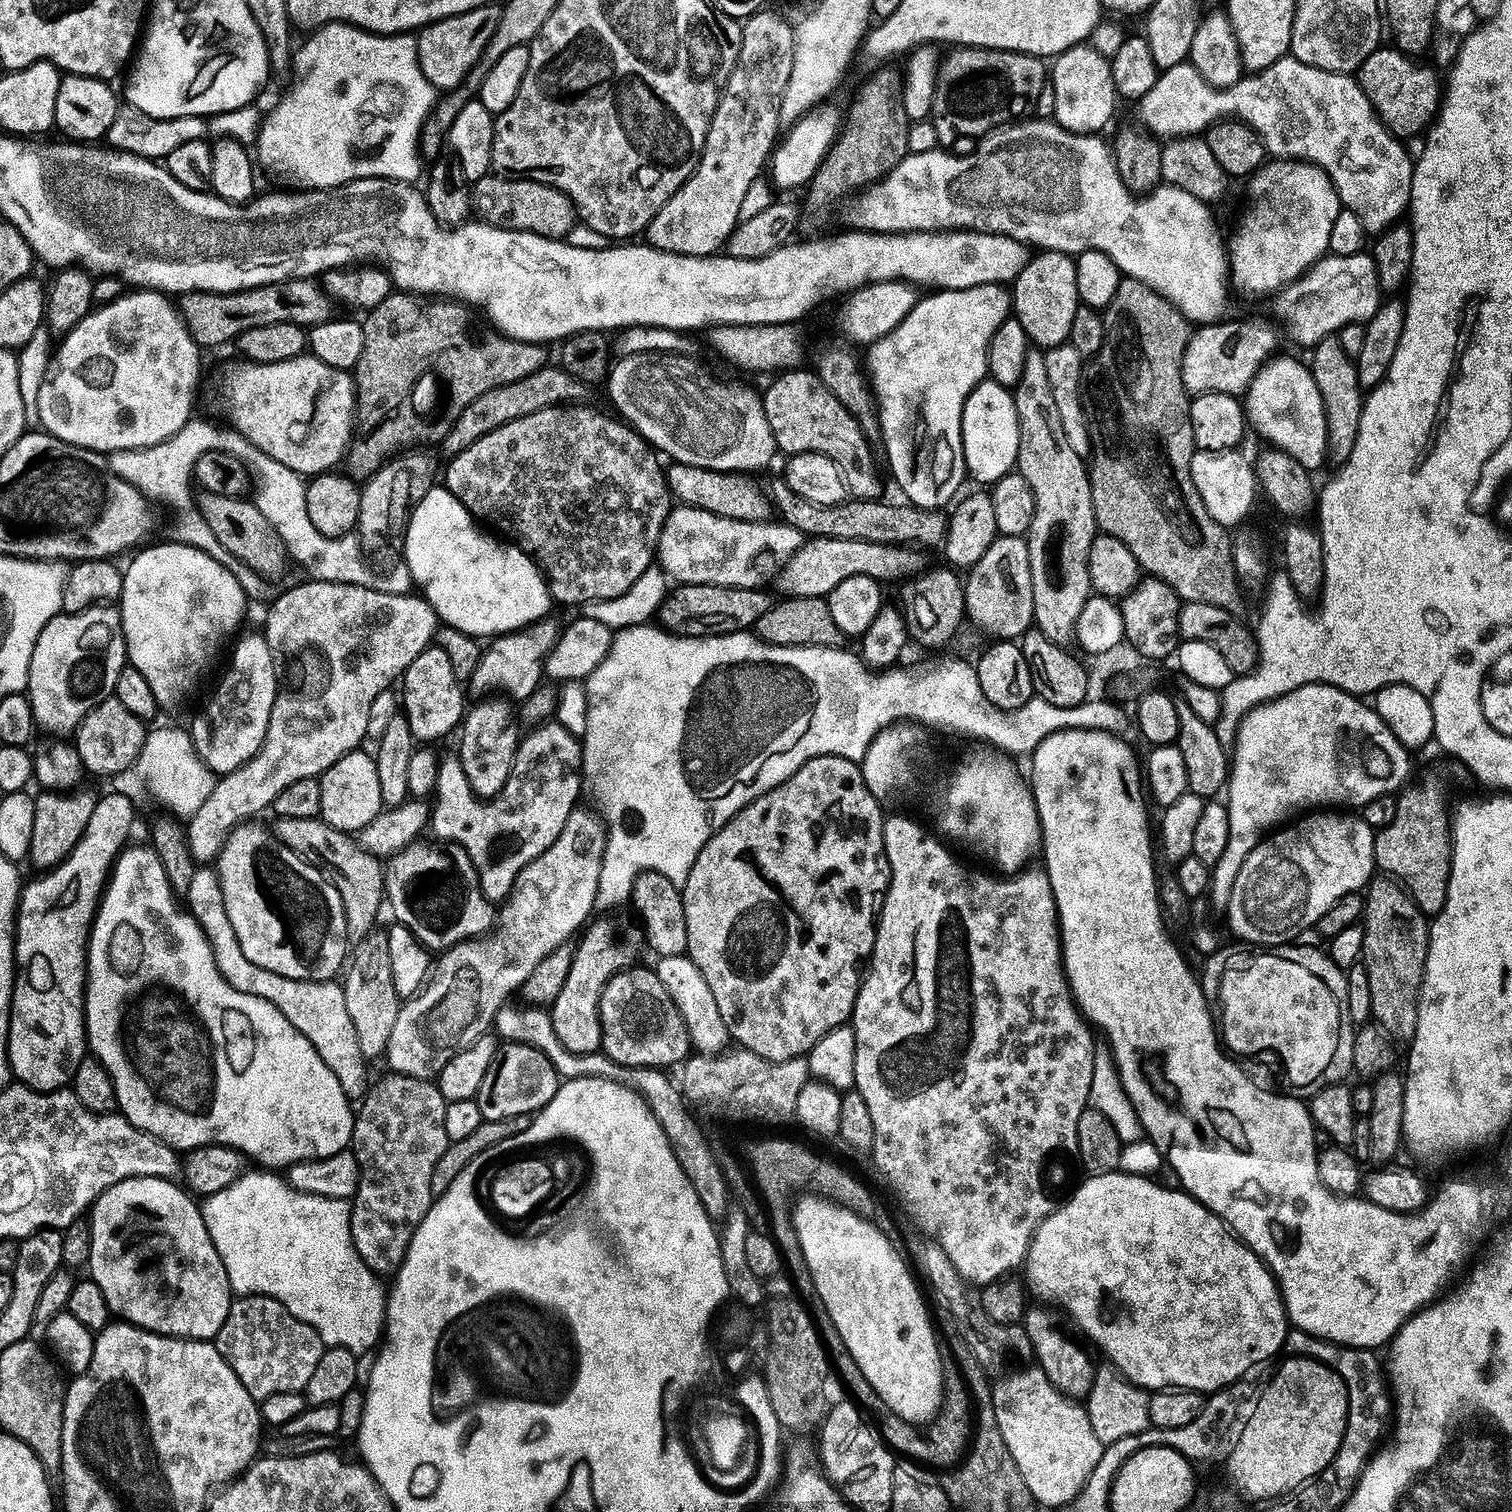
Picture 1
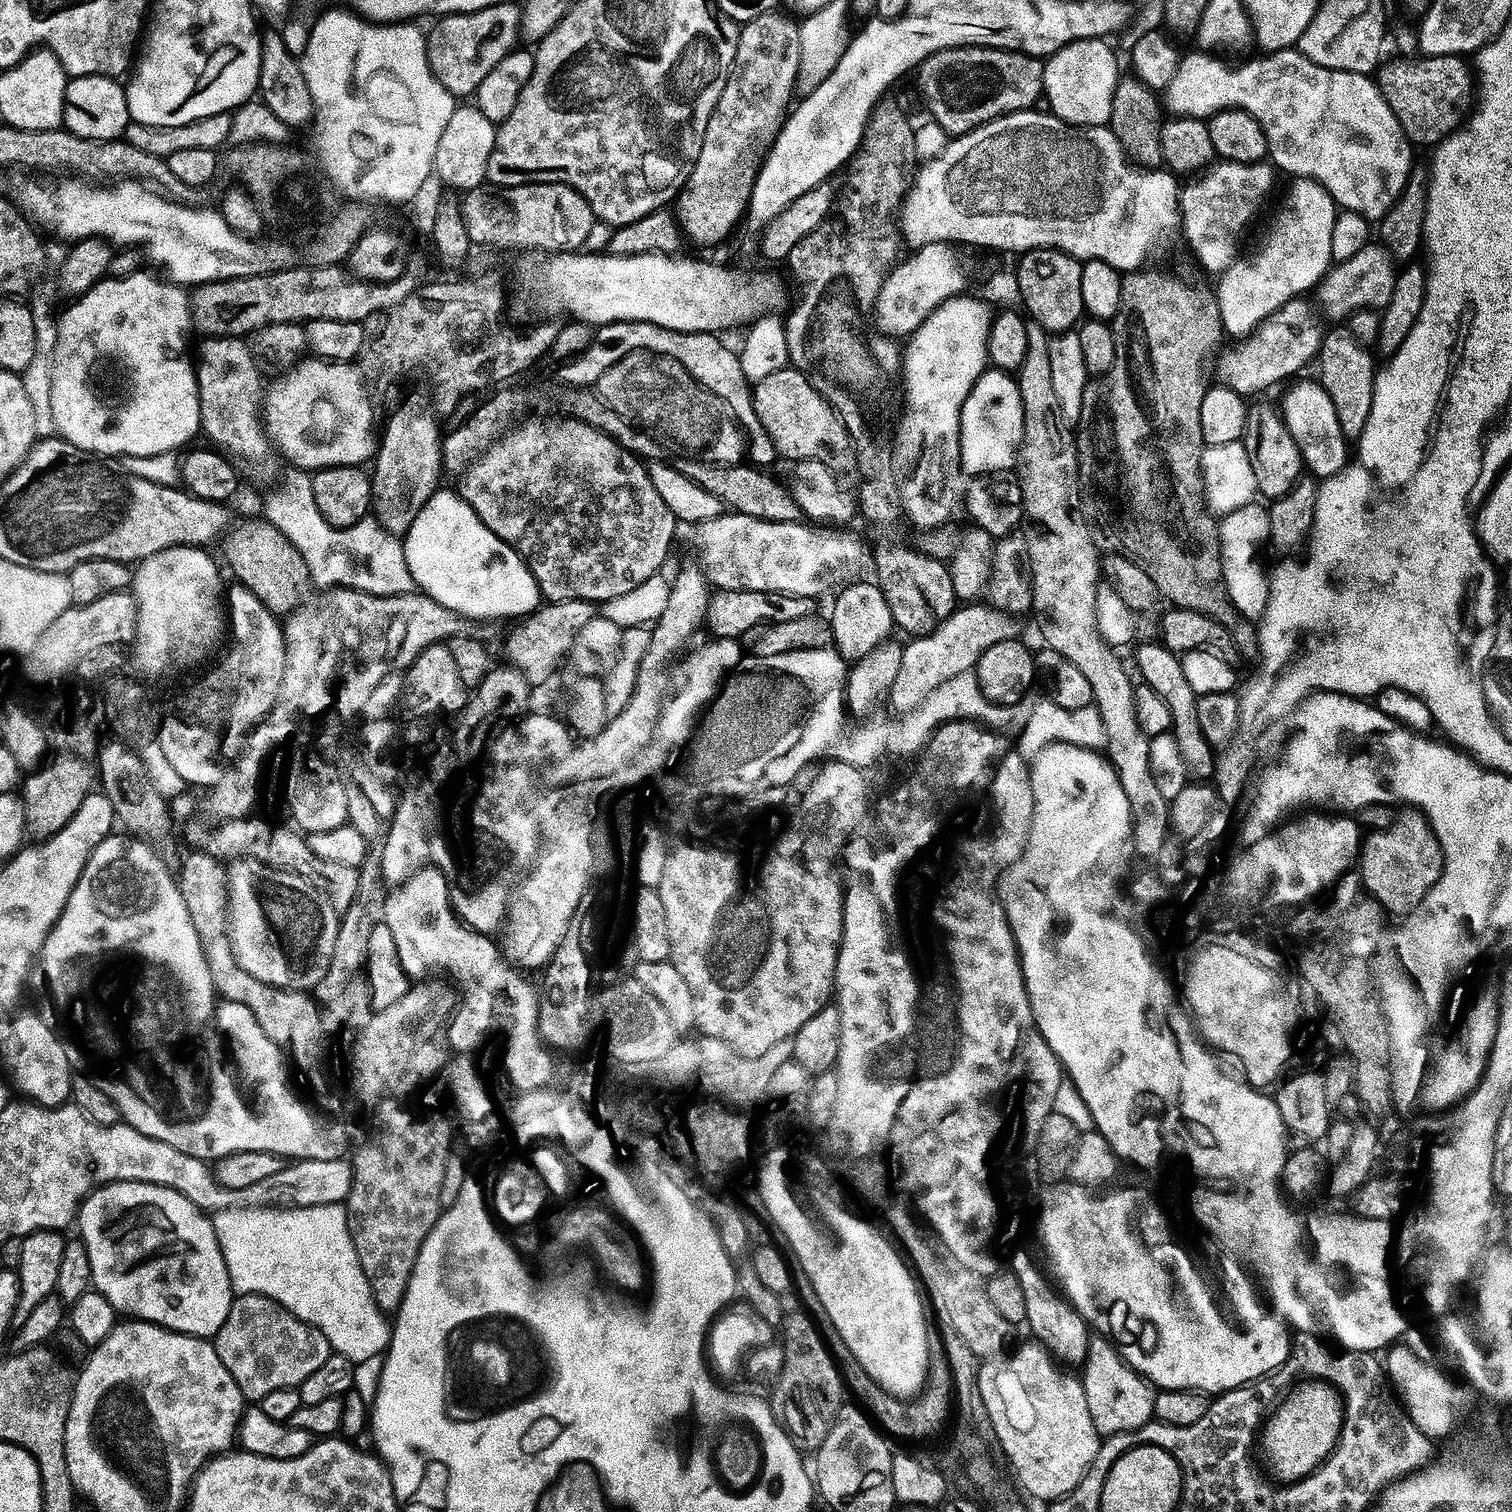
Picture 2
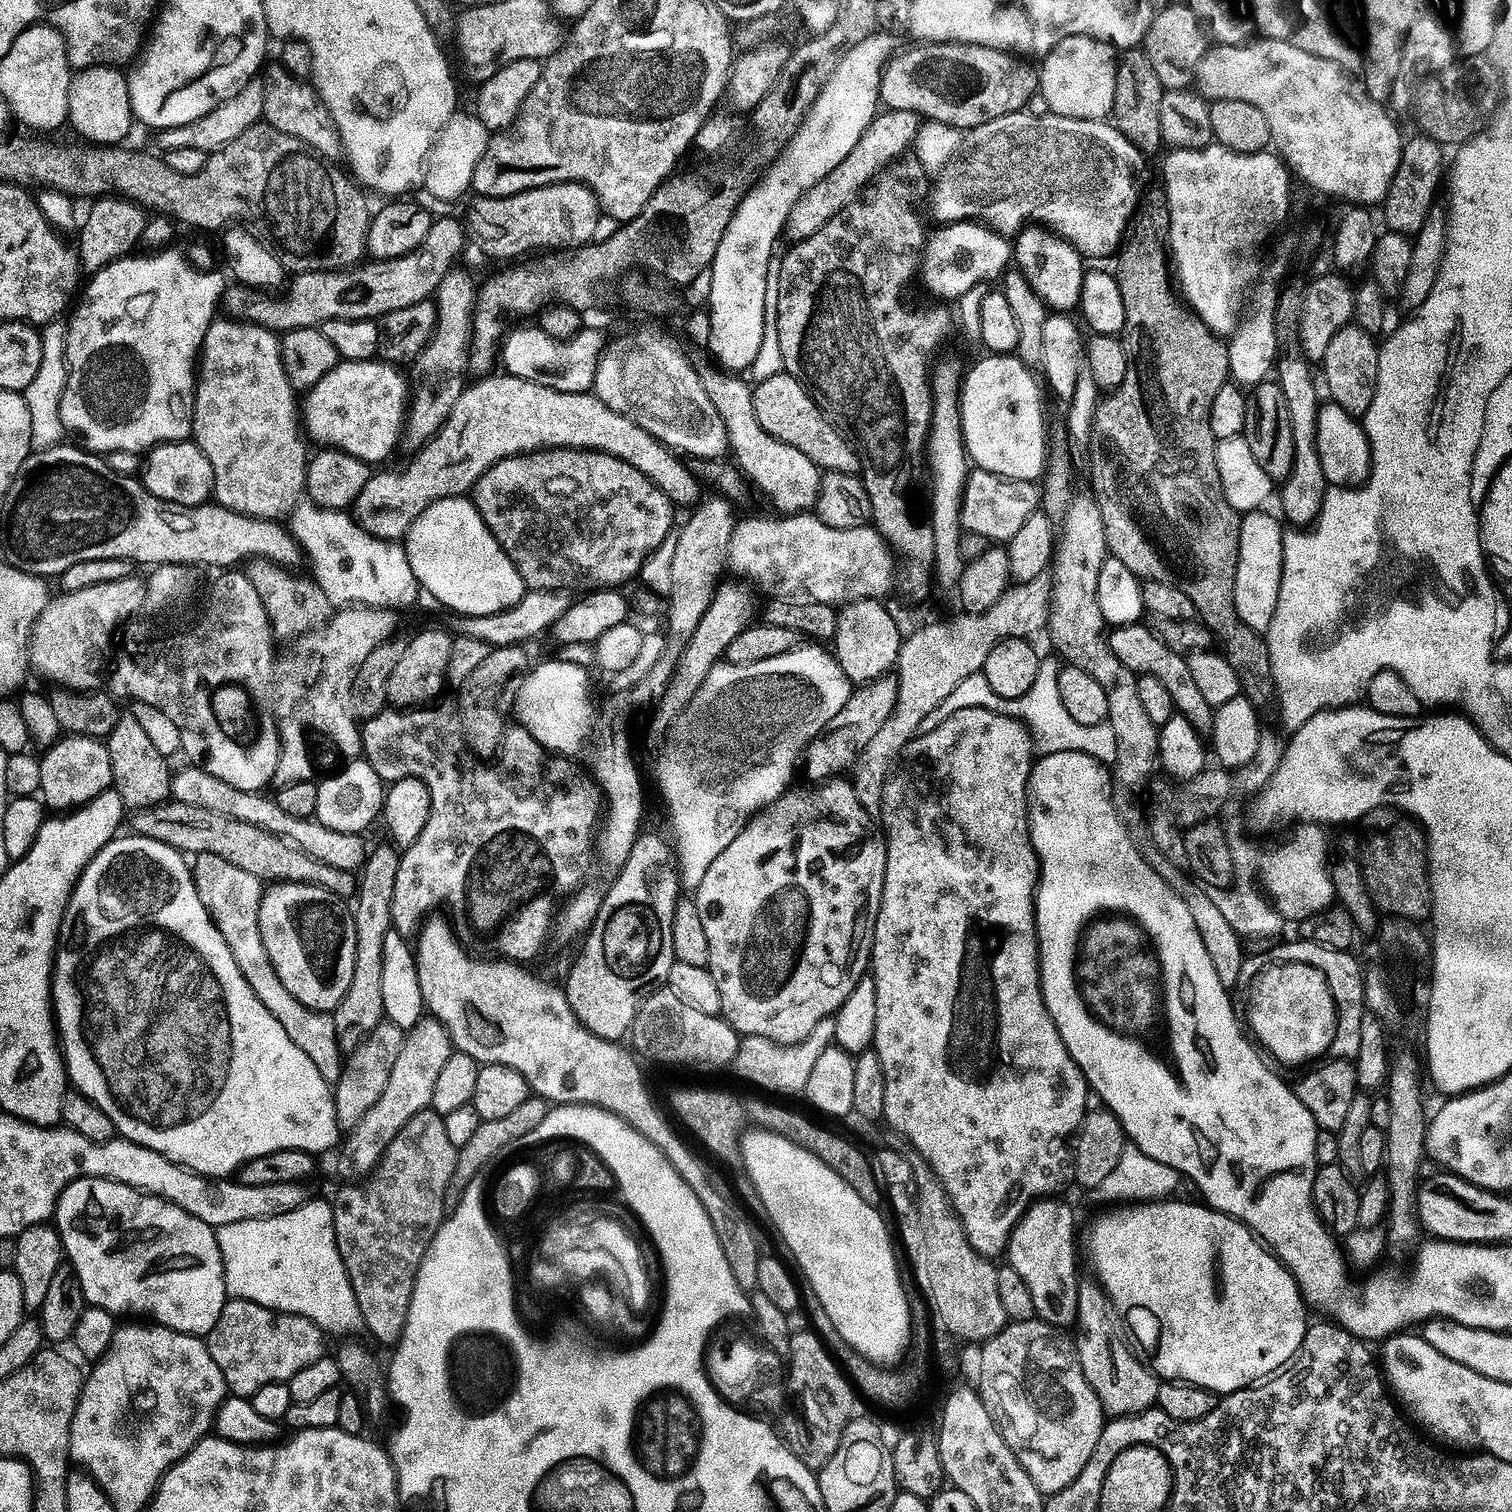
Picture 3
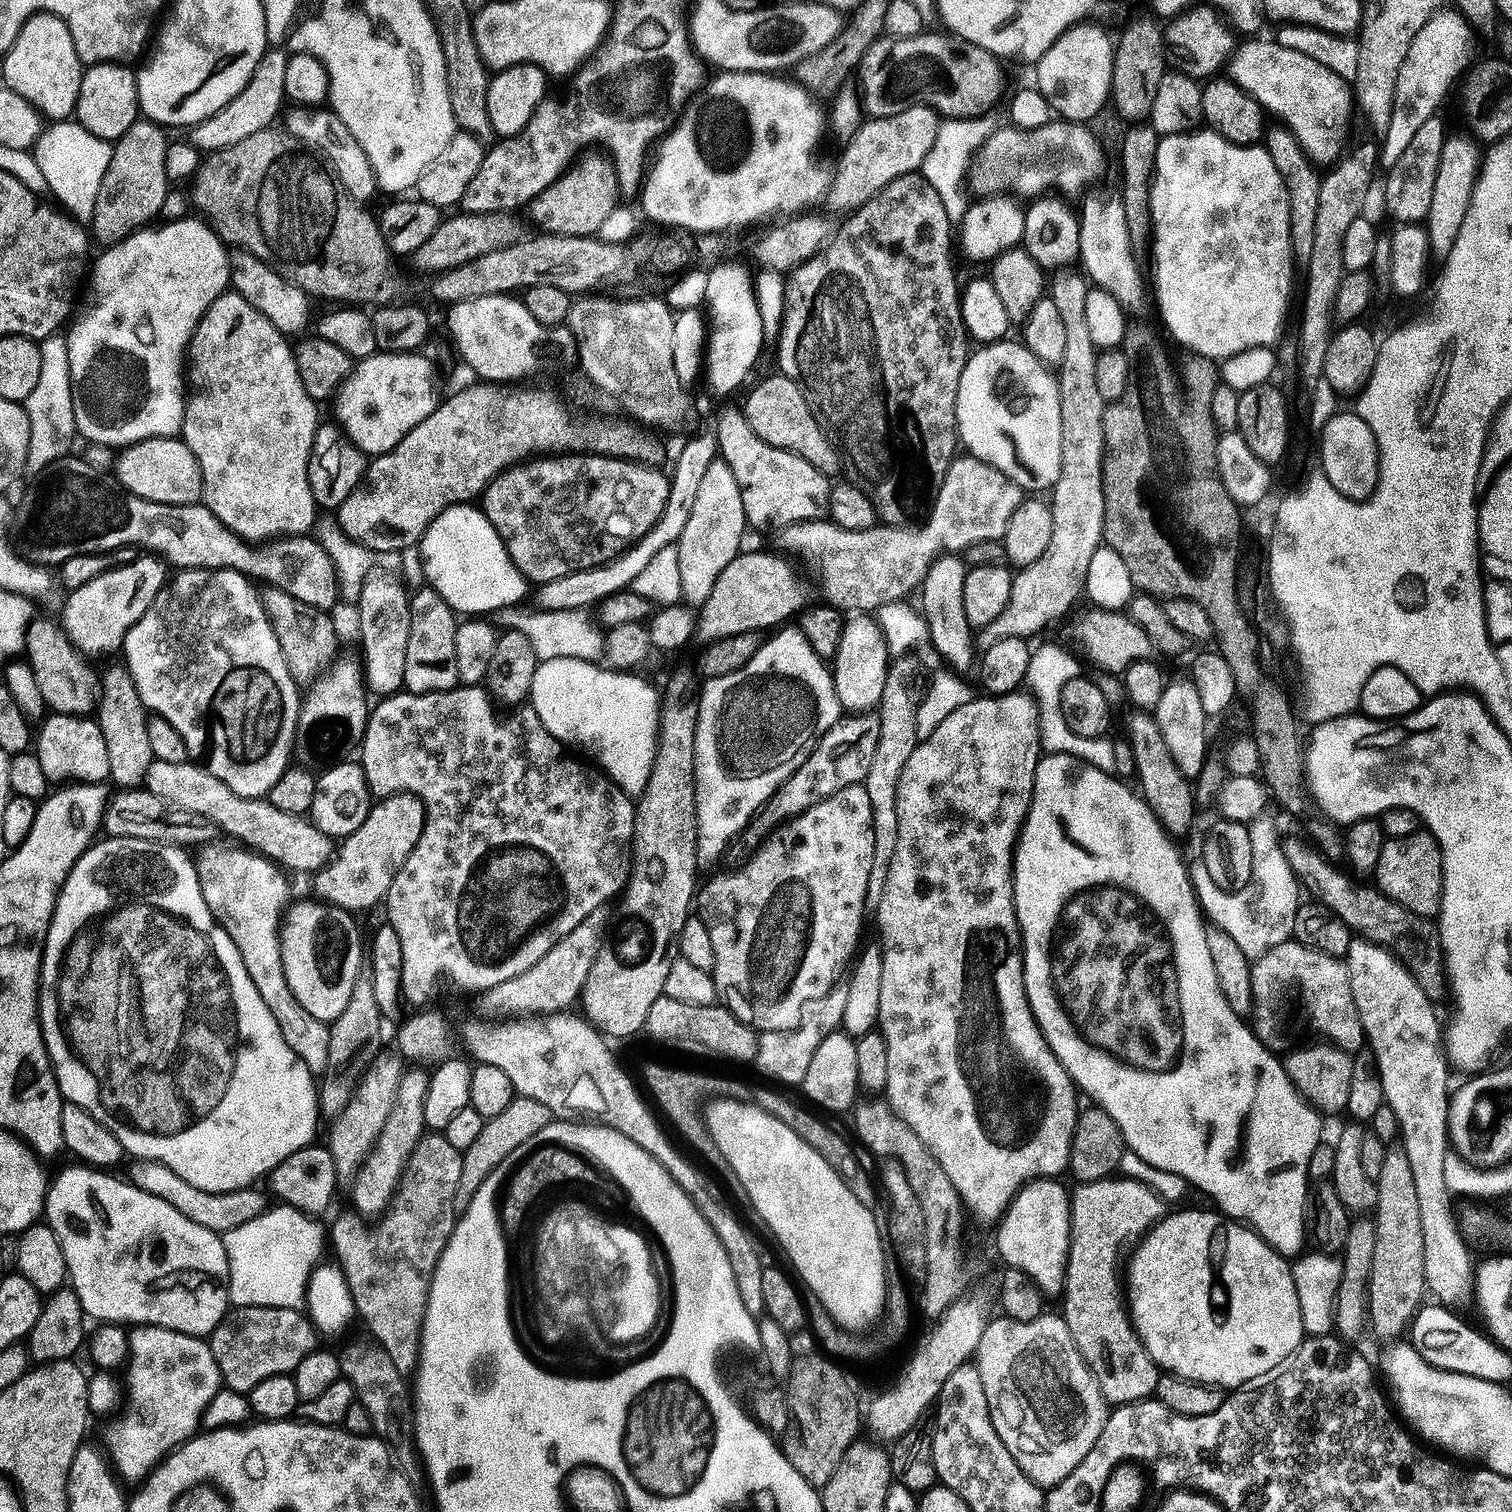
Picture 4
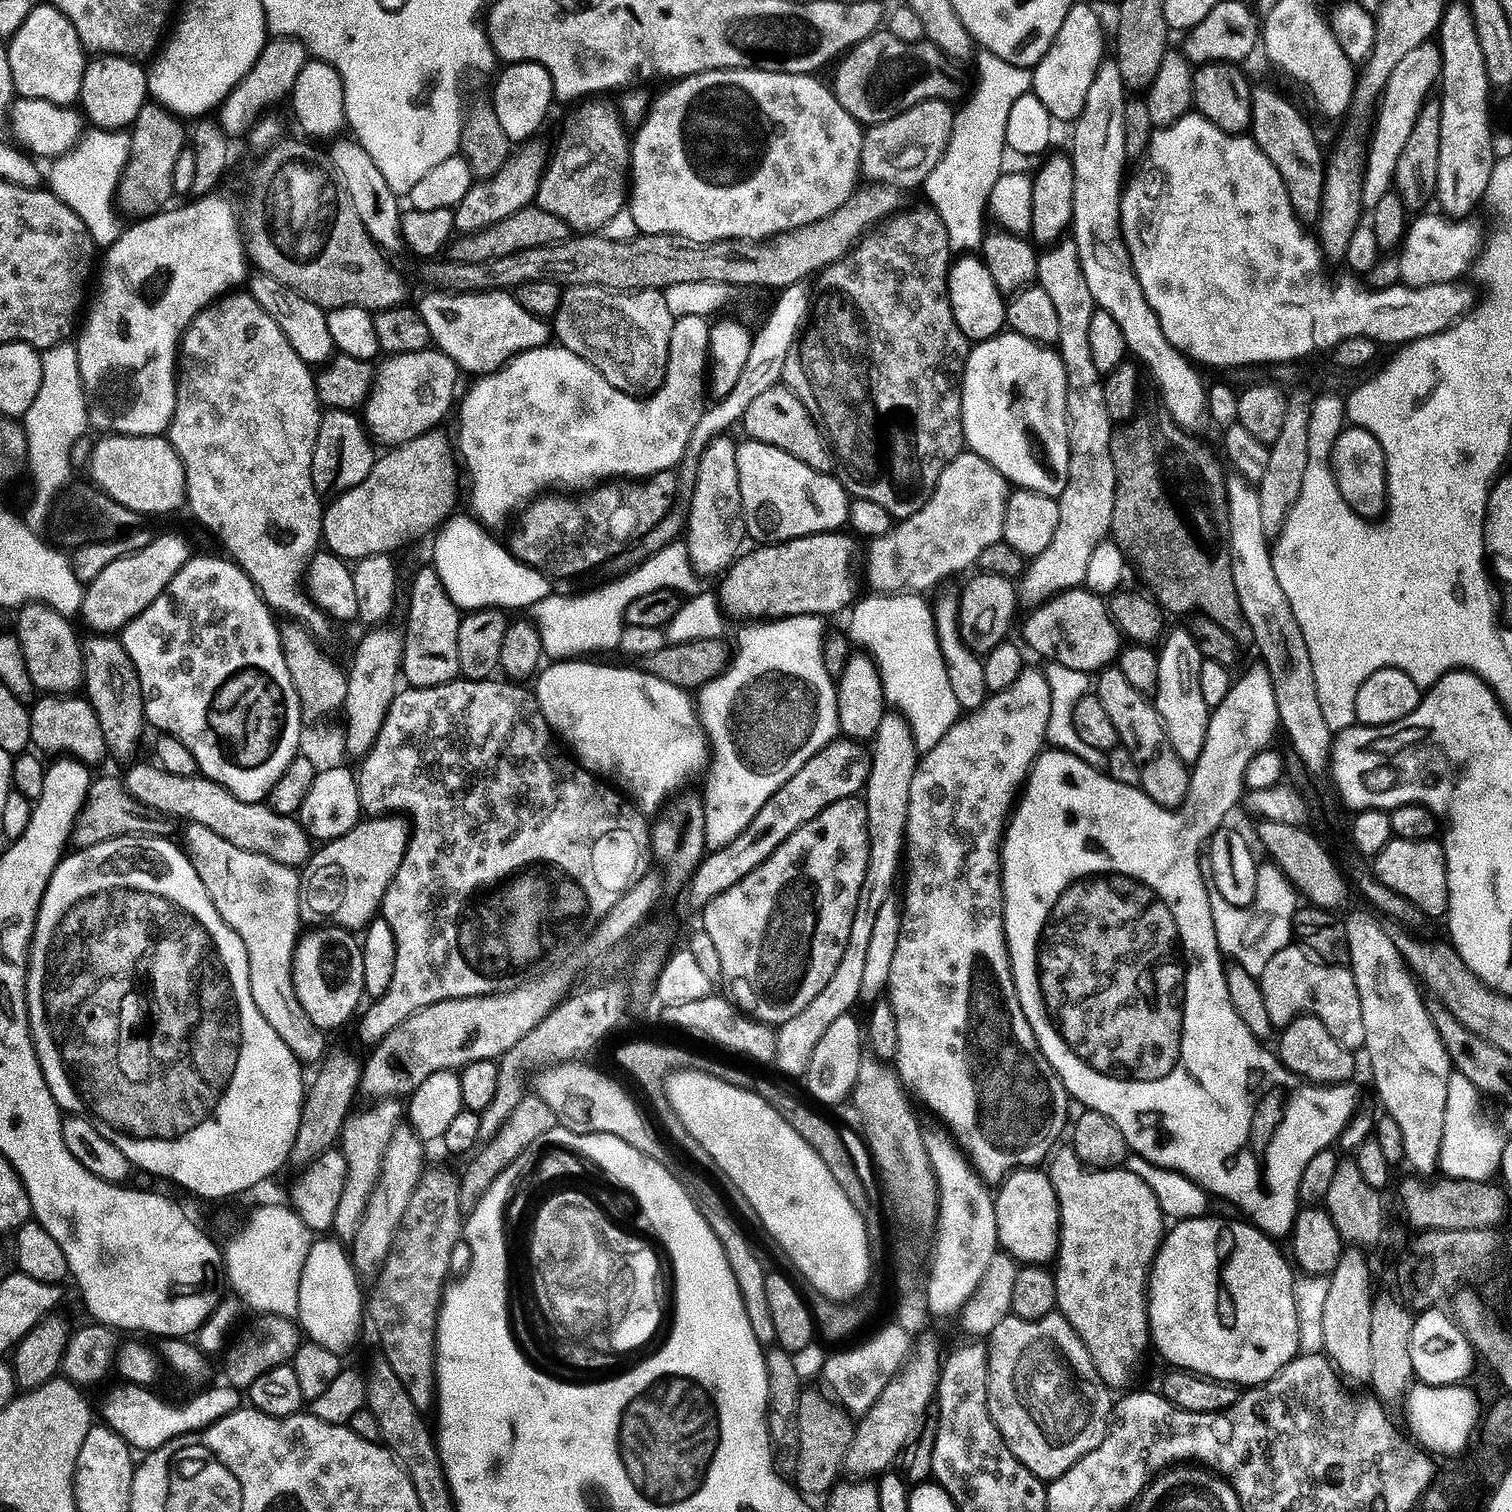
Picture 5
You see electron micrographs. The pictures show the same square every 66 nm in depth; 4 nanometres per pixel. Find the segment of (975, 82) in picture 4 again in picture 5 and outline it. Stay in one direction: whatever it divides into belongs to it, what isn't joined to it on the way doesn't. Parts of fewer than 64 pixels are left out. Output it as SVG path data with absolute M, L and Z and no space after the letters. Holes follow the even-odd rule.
M887 30L876 32L866 42L862 42L858 45L858 47L851 49L851 51L849 51L847 55L839 61L838 67L840 67L840 69L836 72L836 84L834 83L834 91L836 93L836 97L838 98L838 102L862 126L875 126L877 124L881 124L882 122L890 122L895 113L910 110L914 106L918 106L927 100L946 100L949 102L955 101L955 96L960 92L960 76L956 73L957 65L952 61L952 59L950 59L950 57L948 57L948 55L945 54L945 52L938 50L935 44L929 44L927 42L922 44L903 44L902 42L894 40Z

